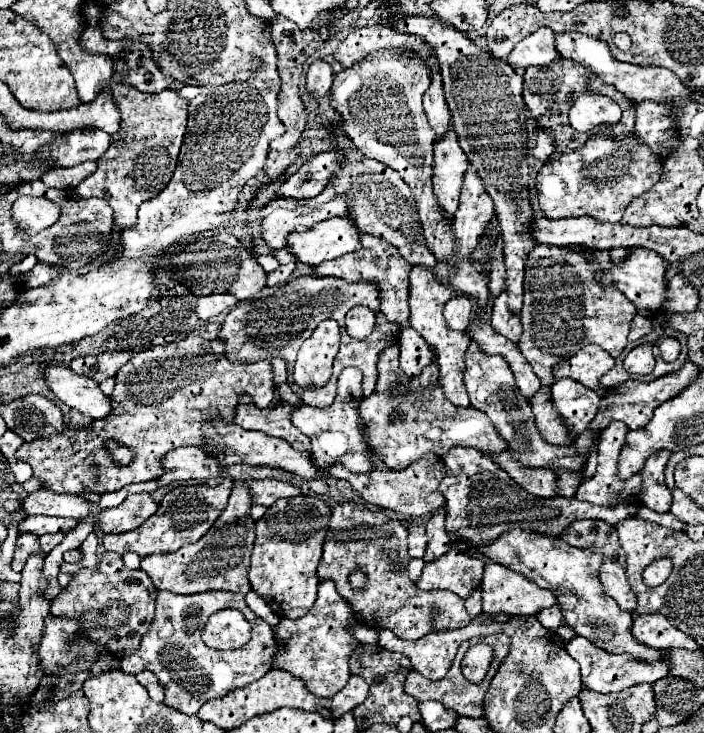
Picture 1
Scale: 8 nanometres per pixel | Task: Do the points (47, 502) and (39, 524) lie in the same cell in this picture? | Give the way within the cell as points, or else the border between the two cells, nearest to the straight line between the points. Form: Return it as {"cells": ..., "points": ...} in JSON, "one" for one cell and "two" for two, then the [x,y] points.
{"cells":"two","points":[[28,516],[41,514],[48,516],[73,518],[79,521]]}

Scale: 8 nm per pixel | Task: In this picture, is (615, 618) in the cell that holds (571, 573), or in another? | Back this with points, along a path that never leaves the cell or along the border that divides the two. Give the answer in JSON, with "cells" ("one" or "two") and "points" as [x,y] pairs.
{"cells":"one","points":[[591,598]]}

